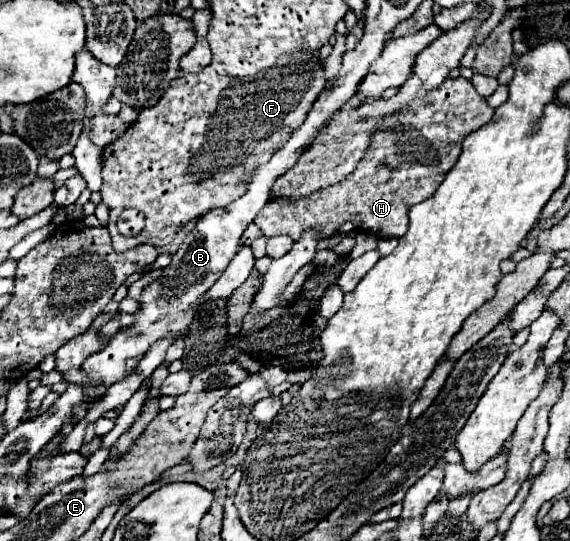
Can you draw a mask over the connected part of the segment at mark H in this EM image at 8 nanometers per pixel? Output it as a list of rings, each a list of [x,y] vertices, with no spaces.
[[[462,76],[446,78],[440,88],[430,92],[426,104],[398,112],[394,126],[372,134],[364,158],[350,176],[304,200],[272,200],[254,222],[266,236],[286,234],[292,240],[312,226],[322,226],[320,238],[326,238],[344,222],[354,222],[356,230],[372,232],[378,238],[400,238],[408,230],[410,206],[436,192],[446,172],[458,160],[464,134],[478,130],[492,114],[494,108],[474,90],[470,80]]]

